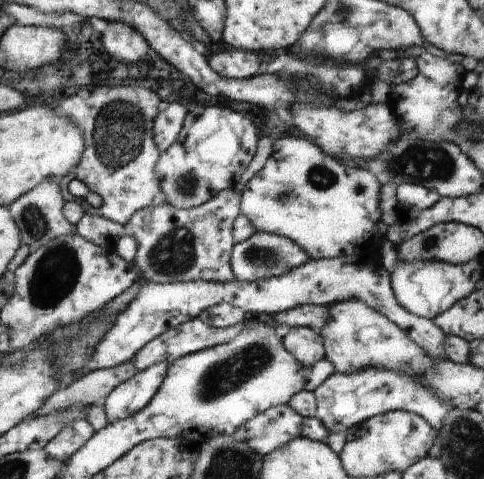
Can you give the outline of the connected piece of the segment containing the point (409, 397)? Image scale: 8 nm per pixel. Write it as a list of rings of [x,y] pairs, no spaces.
[[[374,367],[347,375],[334,372],[320,387],[313,390],[313,393],[317,398],[314,417],[318,417],[318,420],[325,424],[330,434],[347,432],[376,415],[390,411],[413,412],[426,419],[432,428],[439,431],[444,415],[452,408],[451,404],[434,396],[419,379],[407,373],[395,373]]]

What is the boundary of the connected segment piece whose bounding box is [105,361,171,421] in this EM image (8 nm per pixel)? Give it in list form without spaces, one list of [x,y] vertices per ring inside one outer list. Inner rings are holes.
[[[168,361],[159,362],[117,386],[105,401],[109,419],[125,419],[143,411],[159,394],[170,367]]]

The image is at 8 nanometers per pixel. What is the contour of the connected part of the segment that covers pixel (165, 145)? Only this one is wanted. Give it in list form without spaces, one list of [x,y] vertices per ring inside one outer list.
[[[171,102],[169,108],[162,111],[159,118],[156,119],[155,139],[163,153],[167,153],[170,147],[179,141],[190,110],[190,106]]]

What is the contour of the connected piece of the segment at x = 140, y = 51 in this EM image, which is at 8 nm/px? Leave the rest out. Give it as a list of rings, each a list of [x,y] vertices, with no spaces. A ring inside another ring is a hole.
[[[108,21],[108,28],[103,32],[103,43],[106,50],[115,56],[124,66],[138,64],[138,62],[149,62],[153,55],[153,46],[143,32],[140,32],[136,25],[131,25],[128,21]]]

